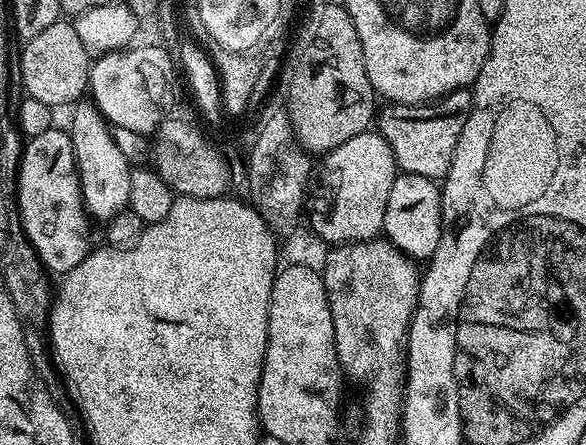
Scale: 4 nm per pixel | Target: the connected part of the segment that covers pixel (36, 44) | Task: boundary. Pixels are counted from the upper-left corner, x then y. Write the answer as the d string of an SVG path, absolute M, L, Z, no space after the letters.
M62 21L43 29L43 33L24 40L20 52L20 86L25 87L24 94L28 98L60 109L64 103L76 104L84 96L81 94L89 91L91 57L87 49L83 49L83 41L79 41L79 33L75 33L72 22Z

